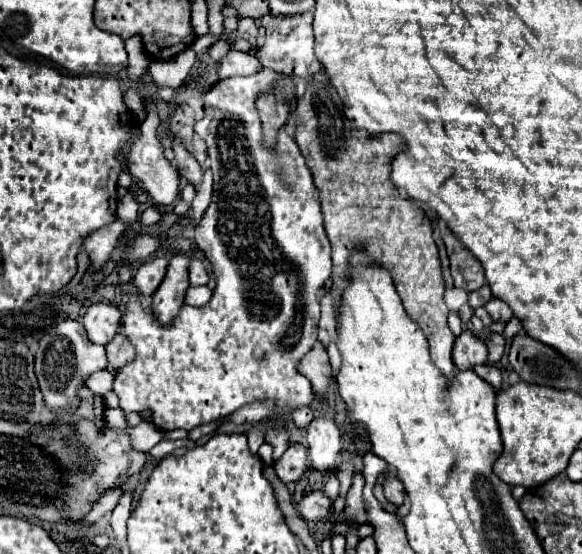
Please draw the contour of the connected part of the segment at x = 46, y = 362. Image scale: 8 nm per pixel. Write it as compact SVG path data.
M64 320L46 332L40 340L40 348L36 352L36 378L44 396L44 402L50 410L76 412L78 410L78 390L86 386L86 378L94 372L106 368L106 352L104 346L98 346L88 340L86 330L76 320Z

